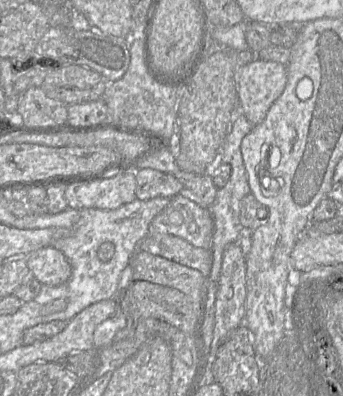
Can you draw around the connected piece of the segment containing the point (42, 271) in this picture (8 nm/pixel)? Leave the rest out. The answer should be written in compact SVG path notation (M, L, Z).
M44 247L30 253L27 264L31 274L42 285L58 286L71 276L71 266L65 255L54 247Z

